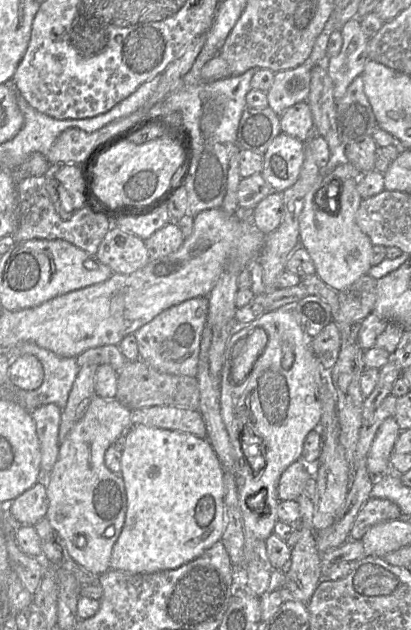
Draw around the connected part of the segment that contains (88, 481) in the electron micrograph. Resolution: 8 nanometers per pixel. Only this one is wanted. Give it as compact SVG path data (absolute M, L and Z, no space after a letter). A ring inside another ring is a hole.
M96 394L91 399L84 415L70 430L59 445L58 458L51 472L42 479L46 482L48 510L46 518L52 528L65 542L68 554L87 571L100 576L110 570L113 546L117 541L125 522L127 509L124 481L120 474L114 474L105 465L105 452L113 442L125 434L131 425L131 410L114 399L103 399ZM78 535L85 537L85 545L78 547Z

